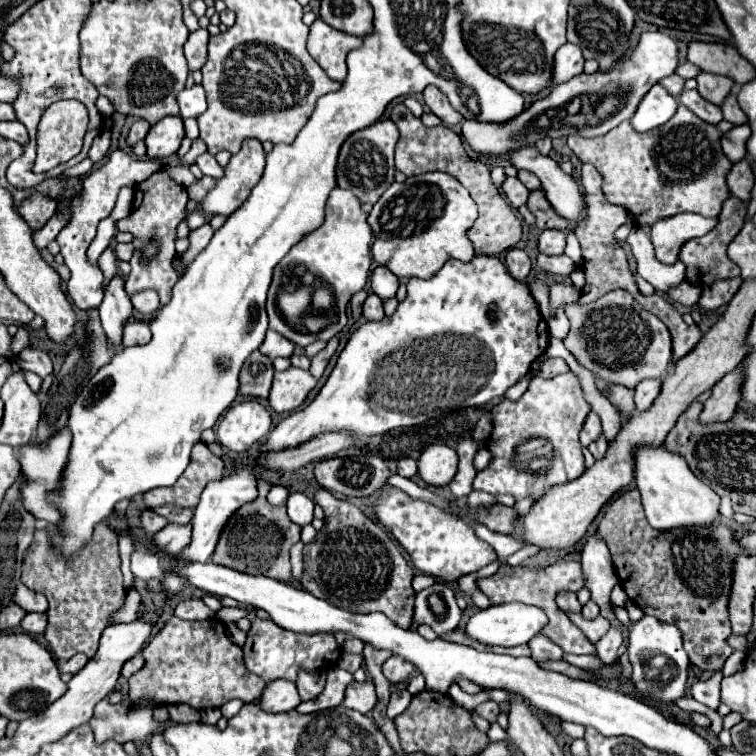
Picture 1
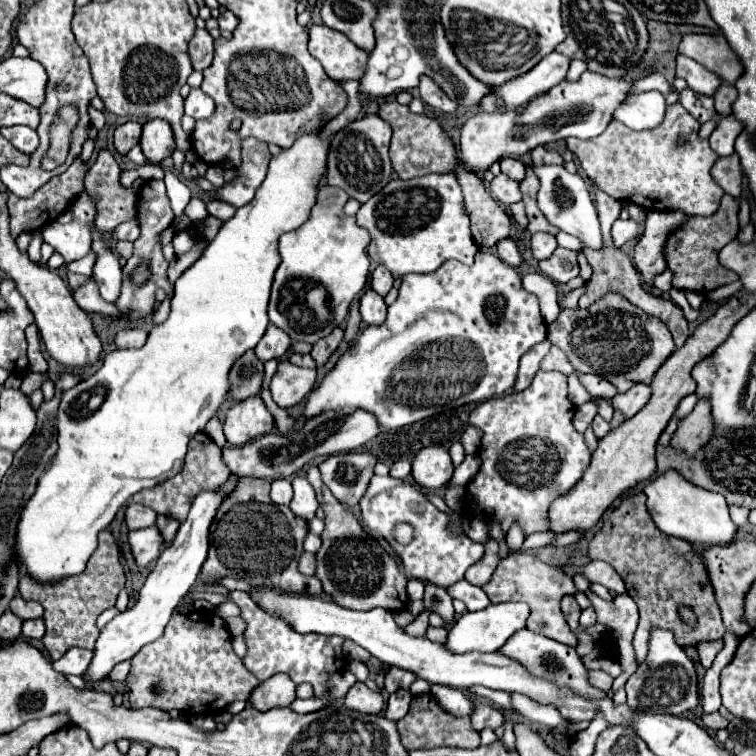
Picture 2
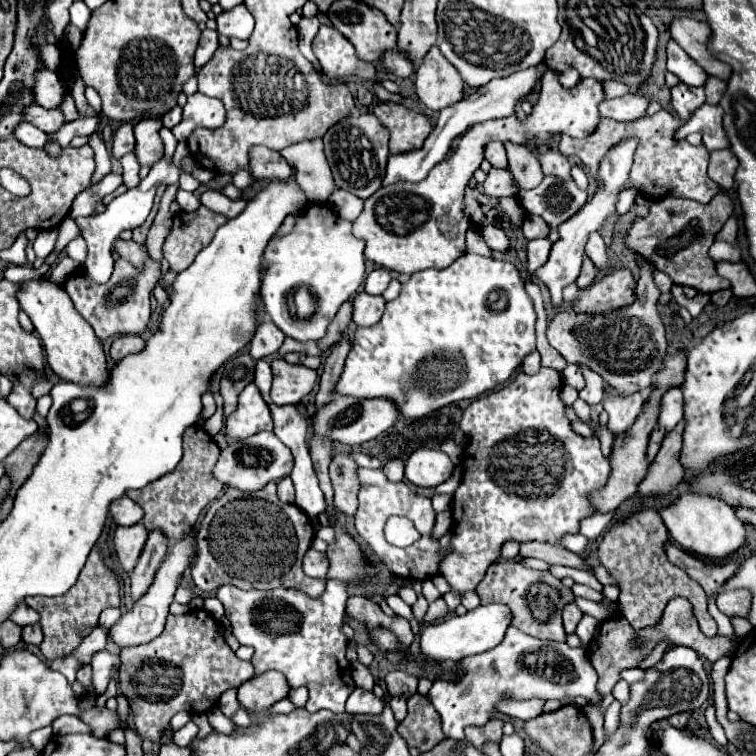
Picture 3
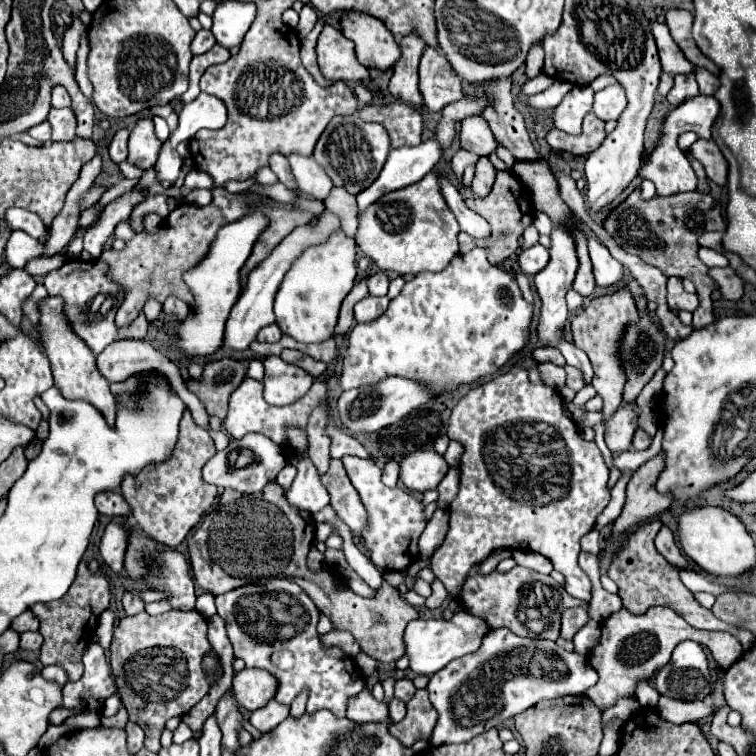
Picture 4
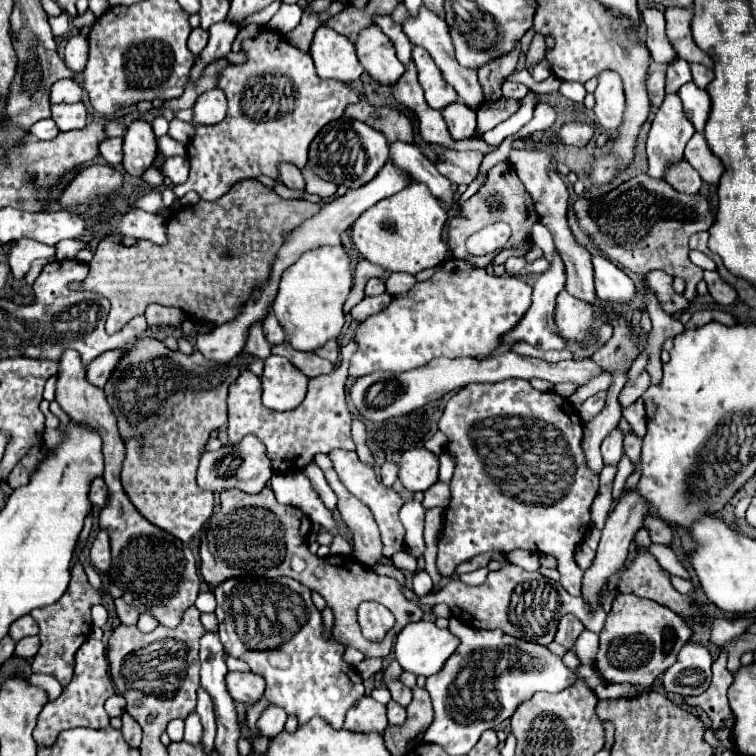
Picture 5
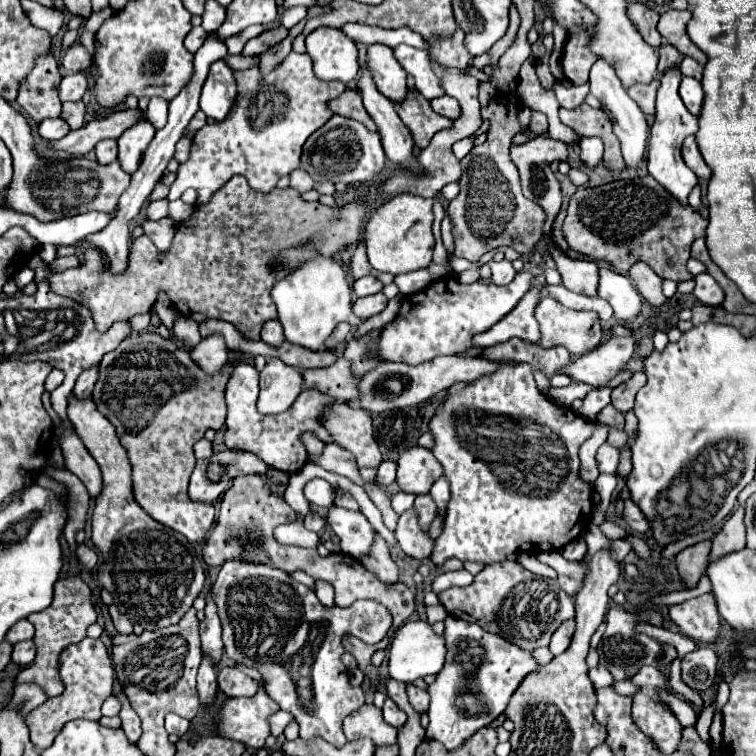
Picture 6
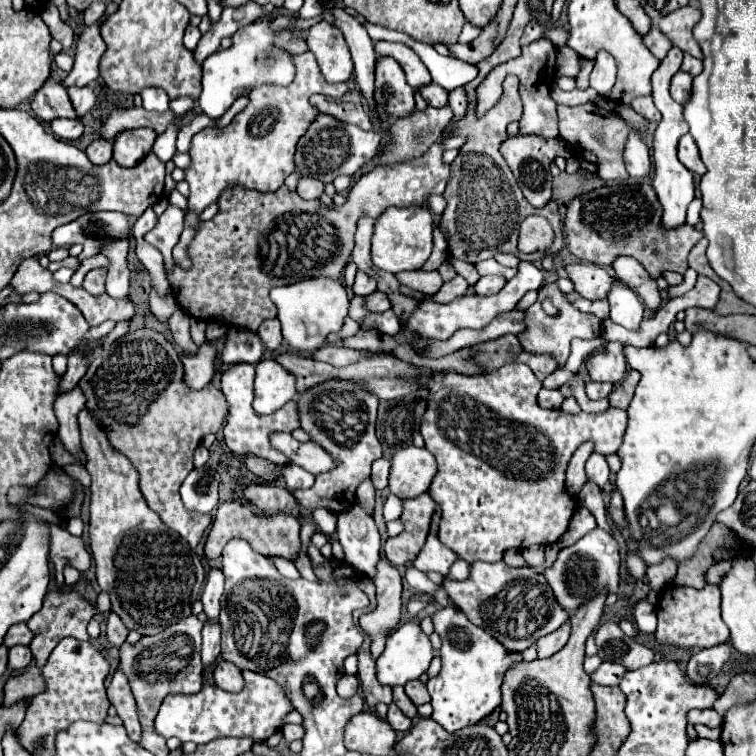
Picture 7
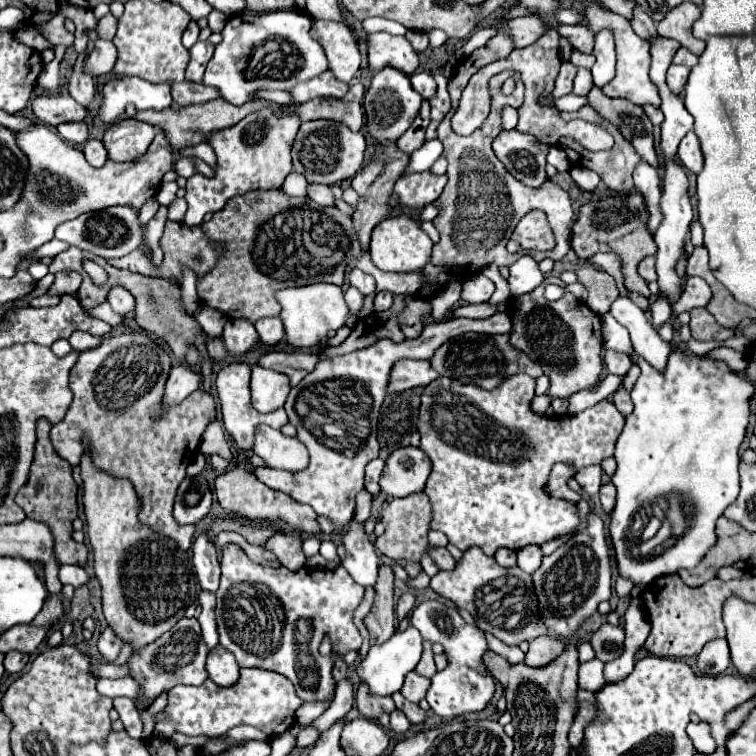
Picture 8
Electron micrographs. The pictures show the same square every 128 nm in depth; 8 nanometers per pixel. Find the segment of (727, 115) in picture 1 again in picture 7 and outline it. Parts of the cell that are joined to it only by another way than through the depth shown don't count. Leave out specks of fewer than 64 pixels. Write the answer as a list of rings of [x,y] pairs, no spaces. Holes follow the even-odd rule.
[[[684,54],[684,62],[682,62],[682,70],[692,74],[692,76],[698,76],[702,72],[702,60],[690,56],[690,54]]]

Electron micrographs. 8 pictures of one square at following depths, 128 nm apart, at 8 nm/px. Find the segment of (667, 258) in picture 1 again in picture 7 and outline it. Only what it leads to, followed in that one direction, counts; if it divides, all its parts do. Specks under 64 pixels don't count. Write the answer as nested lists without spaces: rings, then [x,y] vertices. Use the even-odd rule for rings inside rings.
[[[630,370],[630,372],[626,374],[626,378],[624,378],[620,384],[616,384],[616,388],[612,390],[612,394],[608,396],[610,404],[616,406],[616,408],[626,410],[626,408],[630,406],[630,400],[632,400],[632,396],[634,396],[634,388],[636,388],[638,380],[640,380],[640,374],[638,374],[636,370]]]

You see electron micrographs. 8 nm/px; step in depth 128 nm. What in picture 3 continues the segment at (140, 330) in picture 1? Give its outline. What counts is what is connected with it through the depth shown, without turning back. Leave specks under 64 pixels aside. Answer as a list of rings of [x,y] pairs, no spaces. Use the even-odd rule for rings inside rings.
[[[120,336],[112,342],[110,346],[110,358],[114,364],[118,364],[124,356],[128,354],[138,354],[140,350],[144,350],[144,340],[140,336]]]

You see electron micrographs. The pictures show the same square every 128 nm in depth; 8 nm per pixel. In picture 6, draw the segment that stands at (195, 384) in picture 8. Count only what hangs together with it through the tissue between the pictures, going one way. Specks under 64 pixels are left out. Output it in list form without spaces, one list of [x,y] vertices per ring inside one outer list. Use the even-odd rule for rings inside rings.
[[[220,334],[202,338],[200,344],[196,348],[190,350],[190,358],[200,366],[200,370],[204,370],[206,374],[216,374],[220,372],[220,368],[226,364],[228,352],[226,352],[226,344],[222,340]]]

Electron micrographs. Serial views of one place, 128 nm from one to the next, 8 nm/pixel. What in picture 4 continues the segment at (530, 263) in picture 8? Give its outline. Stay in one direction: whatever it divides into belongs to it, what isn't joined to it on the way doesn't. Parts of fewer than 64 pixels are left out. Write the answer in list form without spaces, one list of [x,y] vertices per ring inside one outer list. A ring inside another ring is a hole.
[[[474,248],[458,254],[440,272],[422,272],[406,282],[402,292],[390,300],[388,310],[364,324],[356,324],[348,338],[348,350],[342,366],[342,388],[378,382],[386,376],[404,376],[426,382],[434,392],[452,392],[460,384],[472,384],[478,378],[496,372],[512,354],[522,350],[528,340],[528,326],[532,318],[532,304],[528,304],[514,280],[514,276],[498,266],[492,266],[486,257],[486,248]]]

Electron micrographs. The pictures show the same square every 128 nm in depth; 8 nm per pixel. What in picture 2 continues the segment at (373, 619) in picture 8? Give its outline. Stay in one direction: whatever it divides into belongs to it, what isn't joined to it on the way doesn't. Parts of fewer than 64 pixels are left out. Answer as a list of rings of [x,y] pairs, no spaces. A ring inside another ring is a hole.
[[[344,452],[324,460],[318,468],[322,482],[330,488],[334,498],[352,508],[362,498],[368,478],[372,478],[376,458],[366,452]]]

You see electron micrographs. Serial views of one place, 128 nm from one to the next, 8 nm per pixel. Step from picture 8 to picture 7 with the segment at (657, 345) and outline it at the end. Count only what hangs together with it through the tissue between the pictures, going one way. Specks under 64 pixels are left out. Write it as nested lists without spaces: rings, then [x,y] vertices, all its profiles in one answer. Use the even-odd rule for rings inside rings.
[[[614,282],[608,294],[608,302],[610,302],[610,320],[612,322],[628,330],[640,330],[644,306],[632,290],[628,290],[626,286],[620,286],[620,282]]]

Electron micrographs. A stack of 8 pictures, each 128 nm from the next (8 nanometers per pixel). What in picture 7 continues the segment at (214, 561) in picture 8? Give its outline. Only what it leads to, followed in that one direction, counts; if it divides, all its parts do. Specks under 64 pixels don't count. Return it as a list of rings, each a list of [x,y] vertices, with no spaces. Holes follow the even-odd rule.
[[[208,568],[206,574],[206,586],[202,592],[202,604],[204,604],[204,612],[210,620],[218,620],[218,612],[220,612],[220,596],[224,590],[224,574],[220,568]]]

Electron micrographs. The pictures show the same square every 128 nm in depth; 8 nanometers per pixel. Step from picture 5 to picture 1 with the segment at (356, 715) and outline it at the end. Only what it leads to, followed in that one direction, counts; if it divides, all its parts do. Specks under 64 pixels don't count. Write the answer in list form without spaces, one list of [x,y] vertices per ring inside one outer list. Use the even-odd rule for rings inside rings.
[[[368,678],[366,682],[352,682],[346,690],[346,698],[342,704],[350,710],[358,710],[362,714],[368,714],[368,712],[372,712],[376,702],[378,702],[378,698],[374,692],[374,684]]]

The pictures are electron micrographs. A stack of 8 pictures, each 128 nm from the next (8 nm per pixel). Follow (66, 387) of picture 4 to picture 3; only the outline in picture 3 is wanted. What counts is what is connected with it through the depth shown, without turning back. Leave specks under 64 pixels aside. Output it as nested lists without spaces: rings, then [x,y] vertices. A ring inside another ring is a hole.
[[[30,280],[22,284],[22,292],[18,294],[18,302],[22,310],[30,316],[34,330],[38,332],[42,346],[46,350],[46,360],[54,374],[58,374],[66,382],[74,382],[78,386],[106,386],[110,380],[110,370],[106,366],[106,354],[102,350],[100,340],[92,334],[88,322],[74,310],[72,300],[64,292],[60,284],[50,280]]]

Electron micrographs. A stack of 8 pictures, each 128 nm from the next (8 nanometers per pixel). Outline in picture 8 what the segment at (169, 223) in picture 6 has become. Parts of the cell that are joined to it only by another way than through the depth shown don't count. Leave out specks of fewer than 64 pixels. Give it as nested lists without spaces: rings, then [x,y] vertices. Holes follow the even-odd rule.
[[[176,198],[172,204],[170,204],[170,210],[168,210],[168,220],[176,220],[180,222],[186,214],[186,200],[184,198]]]

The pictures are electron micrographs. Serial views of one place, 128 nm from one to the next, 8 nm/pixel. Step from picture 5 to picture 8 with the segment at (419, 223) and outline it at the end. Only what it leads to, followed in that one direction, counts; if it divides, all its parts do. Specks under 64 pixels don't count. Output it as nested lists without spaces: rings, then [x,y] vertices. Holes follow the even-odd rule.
[[[402,214],[400,218],[386,218],[372,230],[370,254],[376,268],[384,272],[418,272],[422,270],[432,256],[432,240],[422,232],[420,224],[410,216]]]

